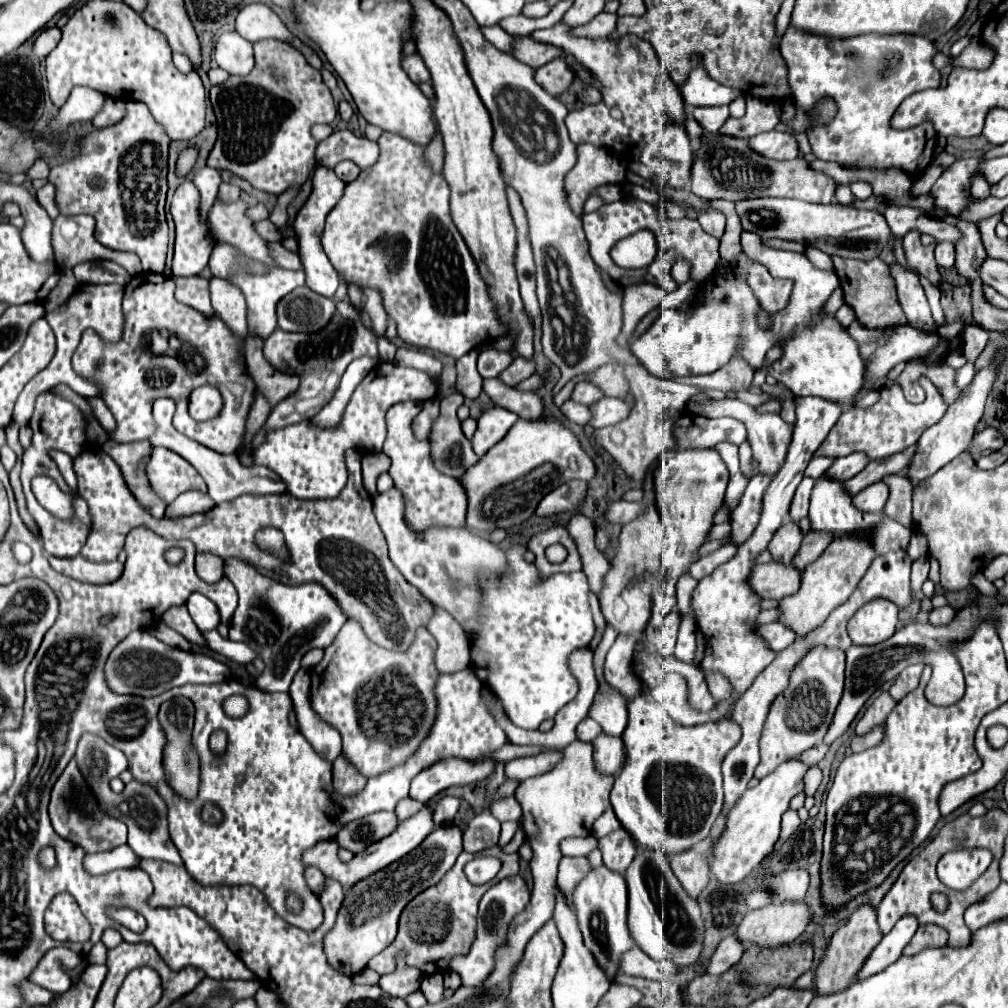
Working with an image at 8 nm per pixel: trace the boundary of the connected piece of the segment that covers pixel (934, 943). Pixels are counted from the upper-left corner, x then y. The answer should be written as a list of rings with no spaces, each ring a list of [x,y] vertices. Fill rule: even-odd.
[[[920,925],[912,941],[904,947],[904,955],[916,955],[926,947],[944,947],[948,943],[948,931],[940,925]]]

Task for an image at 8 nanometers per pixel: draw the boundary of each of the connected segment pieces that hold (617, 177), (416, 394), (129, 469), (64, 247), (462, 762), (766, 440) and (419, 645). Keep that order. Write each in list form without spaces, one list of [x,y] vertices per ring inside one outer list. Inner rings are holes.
[[[580,143],[578,161],[564,181],[572,211],[576,215],[582,215],[582,205],[592,189],[606,183],[620,185],[624,183],[624,179],[626,179],[626,167],[612,151],[596,147],[592,143]]]
[[[386,363],[386,375],[380,375],[378,369],[374,369],[356,387],[352,399],[346,405],[340,425],[324,429],[314,425],[310,419],[304,419],[284,429],[270,429],[264,437],[264,443],[258,445],[252,453],[254,465],[264,465],[276,475],[280,475],[280,479],[286,483],[286,493],[296,499],[334,499],[344,489],[348,479],[344,451],[356,447],[380,453],[386,439],[386,411],[400,401],[436,399],[438,387],[440,381],[424,371]],[[334,463],[338,463],[338,467],[334,467]]]
[[[106,441],[104,451],[116,461],[116,465],[122,469],[124,479],[130,487],[130,491],[136,495],[136,499],[146,505],[154,517],[162,517],[166,511],[166,503],[156,497],[152,491],[152,485],[148,485],[146,465],[148,457],[152,455],[152,443],[150,441],[134,441],[134,443],[118,443],[118,441]]]
[[[58,215],[54,219],[54,229],[52,229],[52,247],[54,247],[54,255],[60,267],[72,269],[76,265],[80,265],[80,261],[98,261],[98,259],[108,259],[108,261],[116,261],[118,265],[122,265],[130,275],[140,275],[142,273],[142,265],[140,259],[134,253],[116,253],[112,249],[104,249],[104,245],[100,245],[94,237],[94,221],[88,215],[74,215],[74,217],[64,217]]]
[[[442,759],[424,771],[420,771],[412,779],[410,797],[422,803],[428,803],[440,791],[454,785],[468,785],[476,781],[484,781],[496,769],[496,759],[488,761],[466,761],[466,759]]]
[[[724,399],[724,401],[710,401],[706,405],[688,405],[686,407],[690,413],[694,415],[706,415],[706,417],[738,417],[740,421],[746,423],[748,429],[748,443],[752,447],[752,459],[758,463],[756,473],[758,475],[776,475],[780,471],[780,467],[784,465],[784,457],[788,453],[788,445],[792,441],[792,433],[794,433],[794,425],[786,423],[782,417],[778,415],[760,415],[756,413],[750,405],[738,401],[738,399]]]
[[[346,621],[336,639],[324,649],[324,659],[310,669],[312,679],[312,707],[324,717],[326,723],[336,727],[342,735],[344,755],[352,765],[366,777],[380,775],[414,753],[420,741],[428,735],[434,715],[436,715],[436,697],[432,693],[438,671],[434,667],[434,637],[424,629],[416,629],[416,637],[406,651],[388,651],[388,653],[360,653],[360,645],[366,643],[364,631],[358,621]]]

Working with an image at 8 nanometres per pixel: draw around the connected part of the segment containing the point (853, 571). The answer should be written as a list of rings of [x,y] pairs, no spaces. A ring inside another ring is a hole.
[[[860,537],[834,539],[828,545],[828,549],[820,555],[820,559],[816,559],[802,571],[802,585],[800,585],[798,593],[792,597],[784,597],[780,601],[782,615],[778,621],[788,625],[790,629],[794,629],[798,637],[802,637],[808,631],[812,631],[814,627],[822,625],[826,621],[826,617],[832,613],[832,609],[836,609],[838,605],[848,601],[848,597],[854,593],[856,585],[868,571],[870,561],[874,561],[874,559],[876,559],[876,553],[872,553],[872,545],[868,545],[868,541],[860,541]]]

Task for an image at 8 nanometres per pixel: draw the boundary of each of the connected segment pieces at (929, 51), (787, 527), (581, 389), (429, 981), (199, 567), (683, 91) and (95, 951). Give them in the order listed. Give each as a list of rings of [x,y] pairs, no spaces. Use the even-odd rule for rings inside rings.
[[[788,25],[782,43],[780,53],[786,59],[788,65],[788,81],[792,95],[796,103],[802,109],[812,109],[814,103],[822,97],[832,97],[838,105],[838,115],[828,125],[812,127],[808,133],[812,151],[818,159],[824,161],[836,161],[840,165],[856,165],[856,167],[900,167],[912,175],[918,175],[926,169],[931,162],[931,153],[934,153],[937,142],[937,133],[929,121],[924,121],[916,127],[896,131],[890,127],[890,117],[894,115],[894,109],[912,93],[938,87],[941,82],[941,74],[934,65],[932,59],[938,53],[932,41],[926,37],[884,37],[878,33],[860,35],[860,37],[816,37],[816,33],[804,33],[804,29],[792,29]]]
[[[794,521],[784,523],[776,531],[774,539],[768,545],[768,551],[772,553],[774,561],[778,561],[778,563],[790,563],[796,557],[800,545],[802,545],[802,537],[804,537],[804,533],[802,533],[802,529]]]
[[[590,381],[578,383],[572,393],[572,399],[578,403],[584,403],[584,405],[592,405],[592,403],[600,401],[602,397],[604,397],[604,393],[600,393],[600,389],[596,389],[596,385],[592,385]]]
[[[434,973],[430,977],[424,977],[422,985],[420,985],[422,993],[426,995],[428,1003],[438,1003],[444,999],[444,985],[442,985],[442,975]]]
[[[198,553],[196,555],[196,573],[206,583],[216,583],[224,575],[224,559],[212,553]]]
[[[700,57],[692,61],[692,73],[688,73],[684,85],[680,85],[680,95],[684,97],[686,105],[728,105],[732,99],[742,95],[738,89],[724,87],[716,81],[712,81],[700,65]]]
[[[96,943],[96,945],[92,947],[92,951],[88,953],[86,959],[88,959],[89,964],[105,964],[106,953],[108,953],[108,949],[106,949],[102,943]]]

